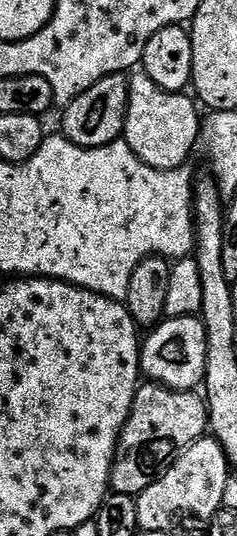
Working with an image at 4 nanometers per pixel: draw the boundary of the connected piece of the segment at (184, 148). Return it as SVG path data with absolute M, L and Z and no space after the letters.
M141 70L135 71L129 77L128 83L129 96L124 117L126 145L148 166L159 170L175 170L174 168L180 167L189 158L190 151L193 150L194 143L198 140L198 124L200 128L200 116L198 120L199 105L193 99L190 101L189 95L181 92L166 92L160 86L156 86L156 82L152 82L152 78L148 78L146 73Z

